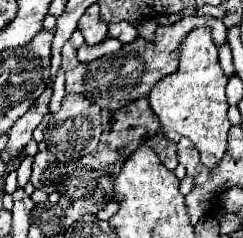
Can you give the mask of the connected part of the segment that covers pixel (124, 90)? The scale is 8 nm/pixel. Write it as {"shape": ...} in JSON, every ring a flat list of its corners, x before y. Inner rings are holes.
{"shape":[[178,23,172,25,160,25,156,29,156,41,146,41,142,37,138,37,134,43,128,43,122,47,122,51,114,53,114,55,106,55,102,59,96,59,88,65,80,63,76,59,74,47,68,41,64,45,62,51,62,67,66,71,66,91,68,93,82,93,86,95,92,103,96,103,102,109,110,109,116,111,128,103,132,103,134,99,138,99,140,95,150,93,150,89,166,75,174,73,174,69,178,69,178,59,170,59,176,57,178,53,178,43,182,41,184,33,176,33]]}

